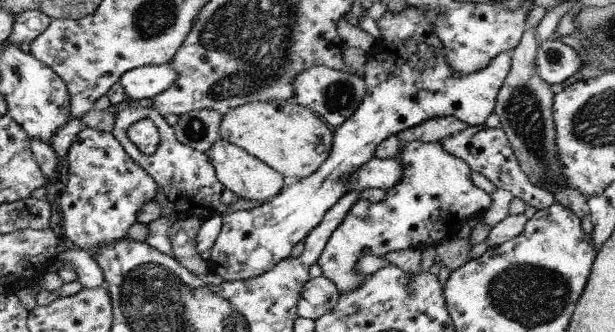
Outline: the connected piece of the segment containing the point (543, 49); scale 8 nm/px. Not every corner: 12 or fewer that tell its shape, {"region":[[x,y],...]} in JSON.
{"region":[[550,38],[537,47],[535,67],[555,85],[582,64],[571,47]]}

